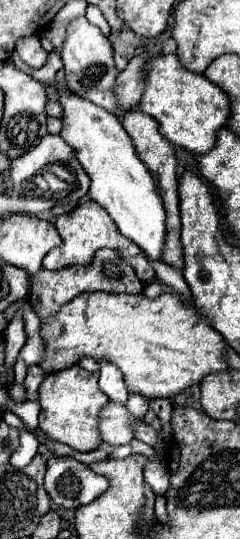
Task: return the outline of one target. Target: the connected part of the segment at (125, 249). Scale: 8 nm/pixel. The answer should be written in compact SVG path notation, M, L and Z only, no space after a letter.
M87 201L87 203L79 205L73 213L67 213L63 217L57 217L55 225L57 225L57 231L59 231L63 243L59 247L51 249L45 255L45 259L43 259L43 267L45 269L61 269L61 267L69 267L69 265L91 265L91 259L93 259L95 251L99 251L103 247L109 247L119 257L125 255L125 261L133 267L133 271L137 273L137 277L143 283L153 281L155 273L153 273L151 263L145 259L143 251L139 251L139 247L135 243L129 243L129 239L125 239L125 237L119 235L117 225L113 223L113 219L109 219L109 215L105 215L105 209L103 207L97 207L97 203L89 203Z

